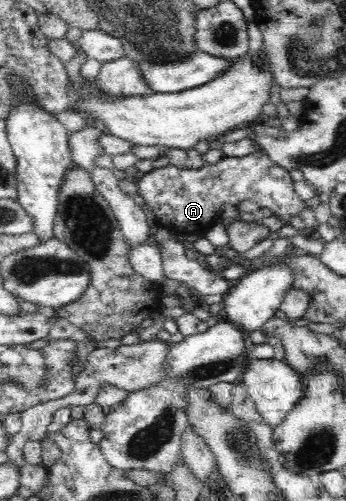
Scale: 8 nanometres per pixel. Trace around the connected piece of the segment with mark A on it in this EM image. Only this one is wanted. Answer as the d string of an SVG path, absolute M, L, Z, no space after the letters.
M258 150L246 157L224 157L215 164L193 169L166 165L139 176L138 191L142 201L154 212L160 228L180 237L204 234L221 217L222 205L238 205L240 201L254 201L268 207L273 215L288 223L292 215L299 215L306 207L294 192L290 172L276 165L266 153Z

